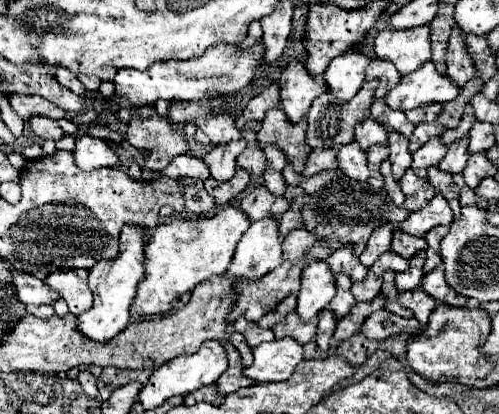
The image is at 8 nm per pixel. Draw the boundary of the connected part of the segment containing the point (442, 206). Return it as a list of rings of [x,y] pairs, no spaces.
[[[435,195],[421,211],[411,213],[411,217],[407,217],[399,225],[399,229],[405,233],[423,237],[429,229],[437,225],[451,225],[451,221],[453,221],[453,213],[447,199],[443,195]]]

